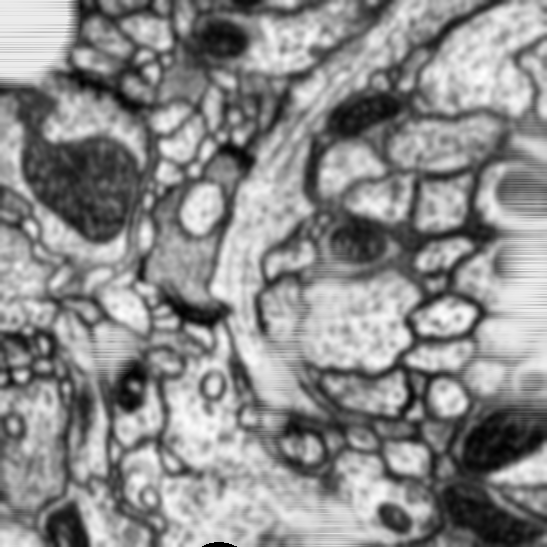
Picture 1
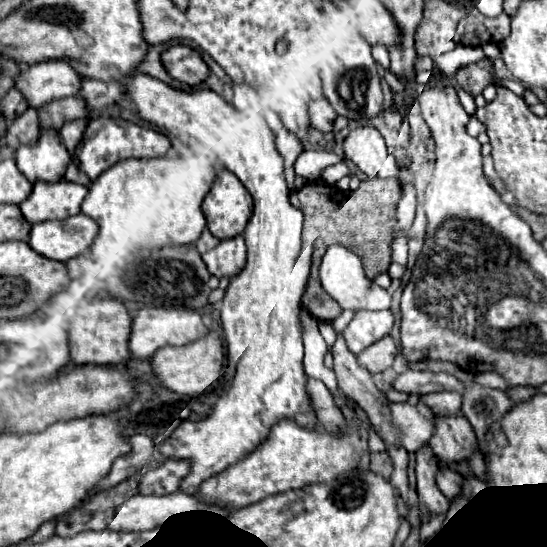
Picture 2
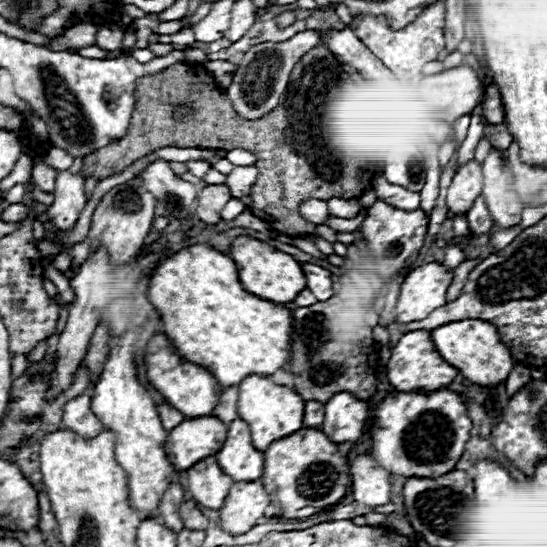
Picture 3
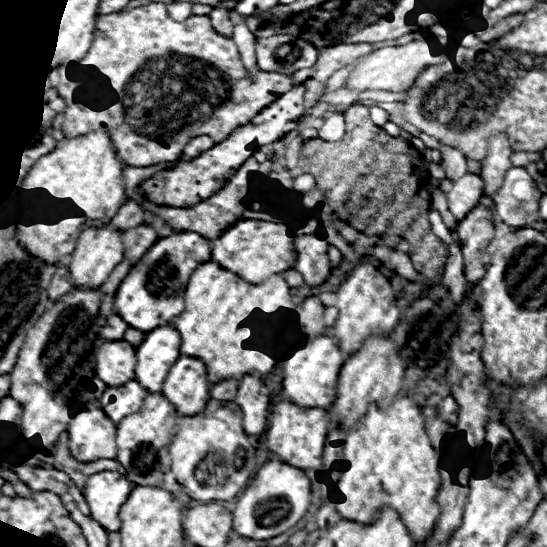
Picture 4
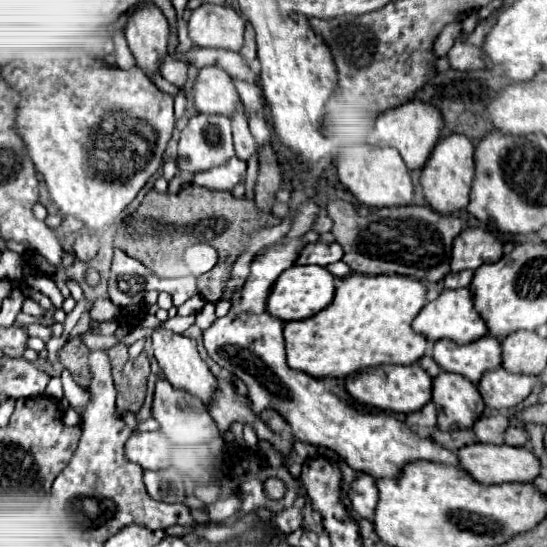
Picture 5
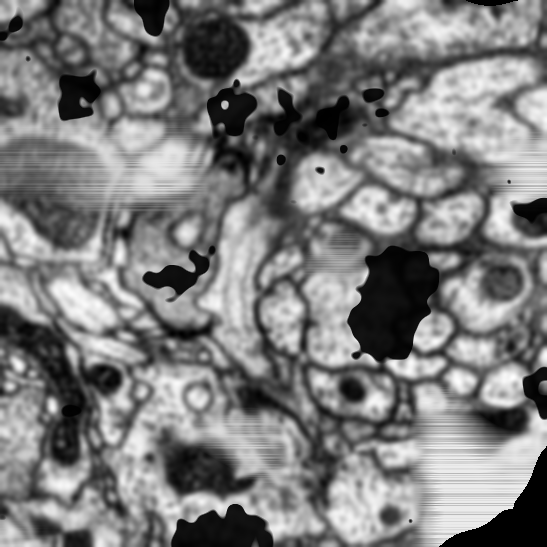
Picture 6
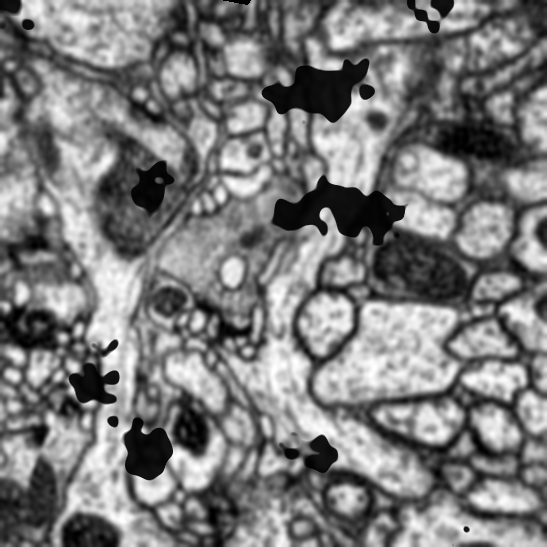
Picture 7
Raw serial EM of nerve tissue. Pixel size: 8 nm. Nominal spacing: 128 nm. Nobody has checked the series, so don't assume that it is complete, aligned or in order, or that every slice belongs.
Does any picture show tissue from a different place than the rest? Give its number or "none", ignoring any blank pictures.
none

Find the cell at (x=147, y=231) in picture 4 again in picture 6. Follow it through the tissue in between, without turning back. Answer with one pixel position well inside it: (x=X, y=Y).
(x=355, y=431)

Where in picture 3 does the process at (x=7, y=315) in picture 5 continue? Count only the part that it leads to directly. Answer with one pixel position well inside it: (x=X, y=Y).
(x=243, y=13)

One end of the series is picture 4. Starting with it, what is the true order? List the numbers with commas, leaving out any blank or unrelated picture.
4, 6, 1, 2, 7, 5, 3

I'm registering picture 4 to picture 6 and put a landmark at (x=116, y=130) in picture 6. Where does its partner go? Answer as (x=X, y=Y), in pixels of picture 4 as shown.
(x=501, y=164)

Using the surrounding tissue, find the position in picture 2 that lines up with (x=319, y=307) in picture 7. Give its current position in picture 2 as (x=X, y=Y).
(x=237, y=221)

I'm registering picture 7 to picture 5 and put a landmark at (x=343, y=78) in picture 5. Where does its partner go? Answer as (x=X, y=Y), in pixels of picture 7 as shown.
(x=398, y=95)

